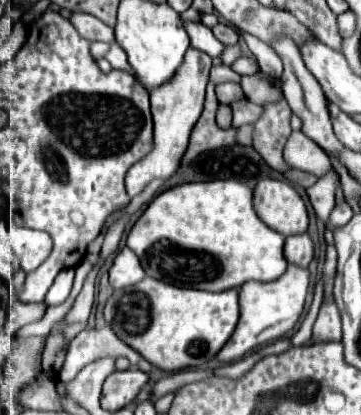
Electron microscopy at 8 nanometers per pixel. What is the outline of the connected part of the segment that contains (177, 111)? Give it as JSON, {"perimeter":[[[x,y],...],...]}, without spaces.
{"perimeter":[[[189,49],[185,55],[185,63],[181,65],[181,71],[177,71],[177,79],[173,83],[165,83],[165,87],[157,87],[157,91],[151,93],[151,113],[153,113],[153,149],[149,155],[145,155],[141,161],[137,161],[125,175],[125,187],[129,195],[139,195],[151,181],[155,179],[171,179],[183,161],[183,155],[189,145],[191,129],[195,127],[205,101],[205,85],[209,81],[209,69],[211,69],[211,57],[203,51]]]}

